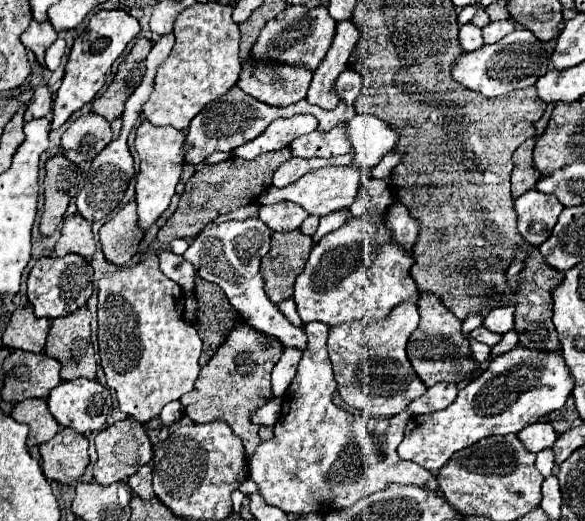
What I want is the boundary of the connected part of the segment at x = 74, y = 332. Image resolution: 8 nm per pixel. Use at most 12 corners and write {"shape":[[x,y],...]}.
{"shape":[[90,310],[52,320],[46,350],[62,380],[96,378]]}

